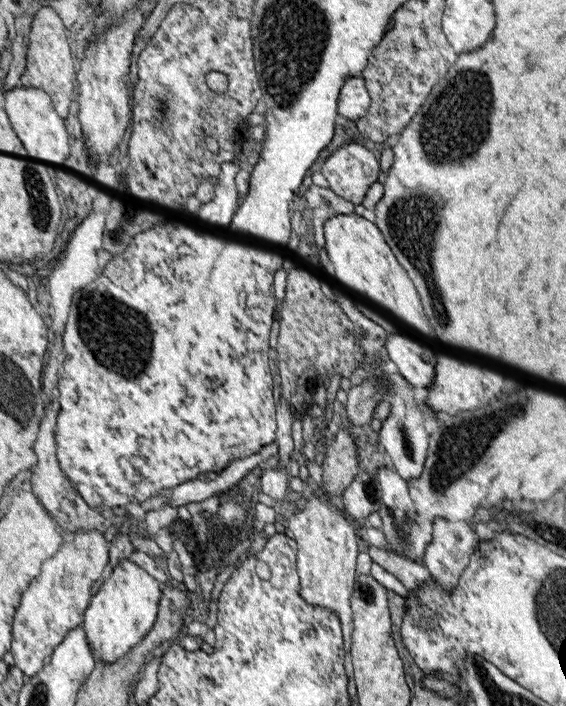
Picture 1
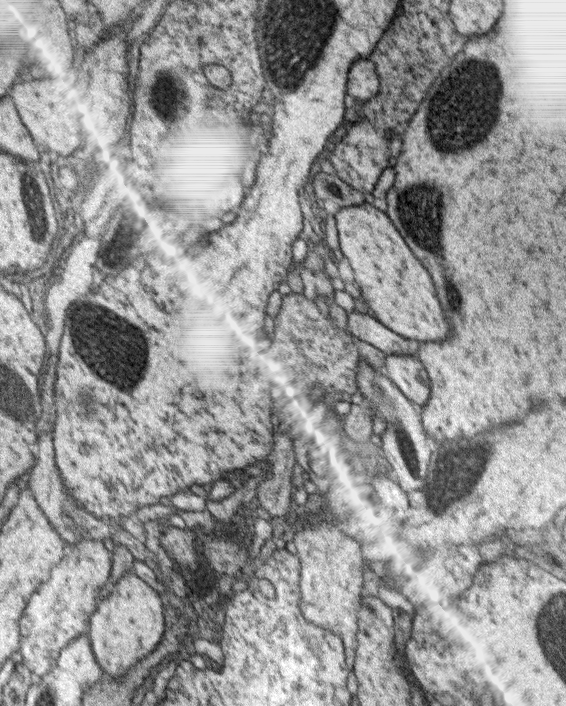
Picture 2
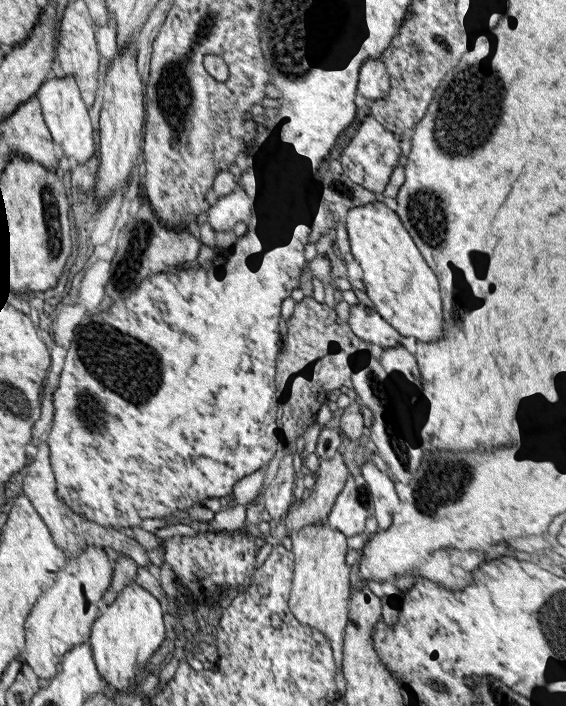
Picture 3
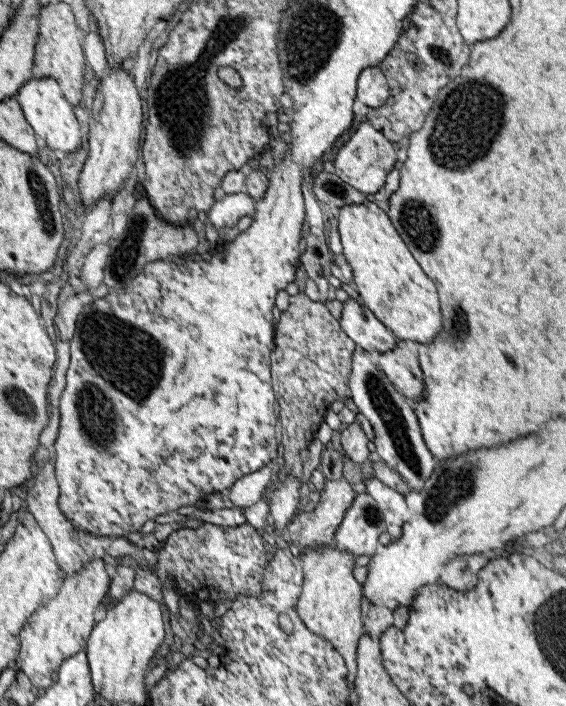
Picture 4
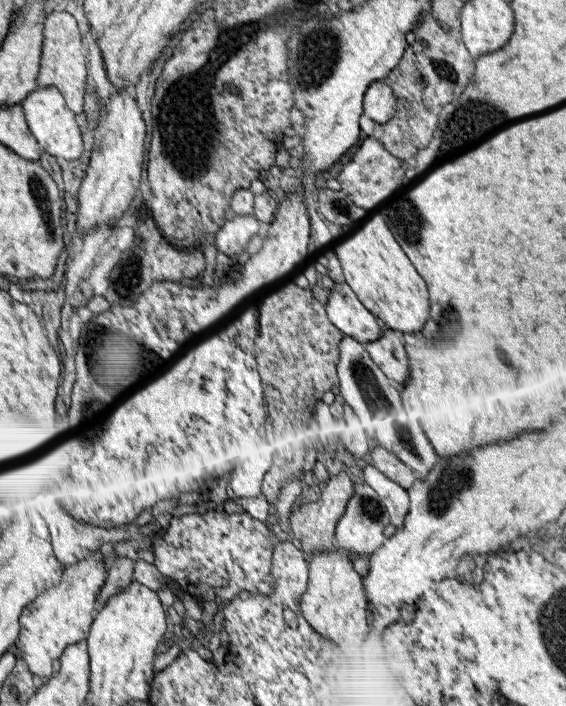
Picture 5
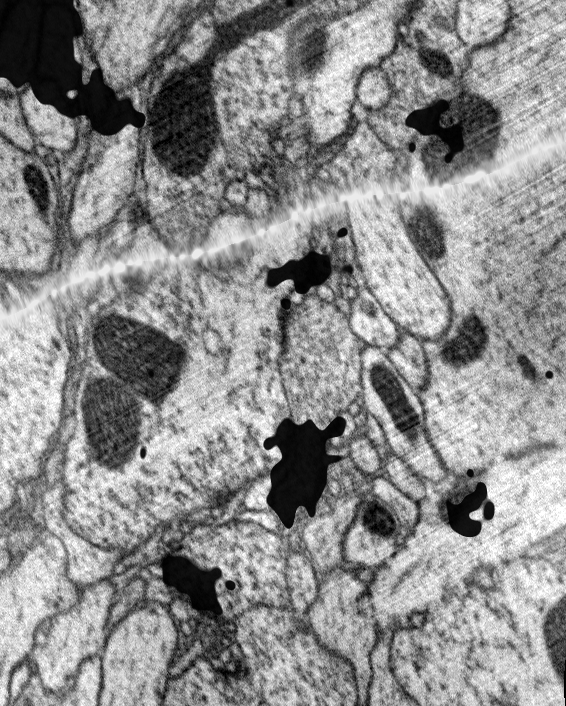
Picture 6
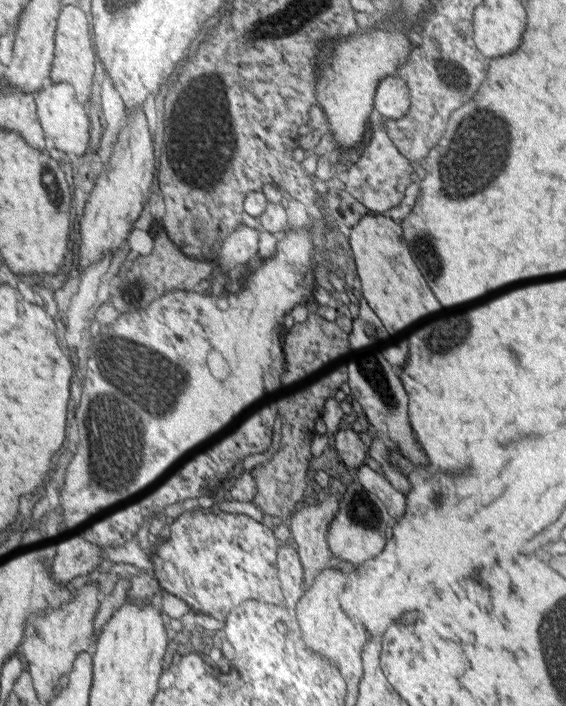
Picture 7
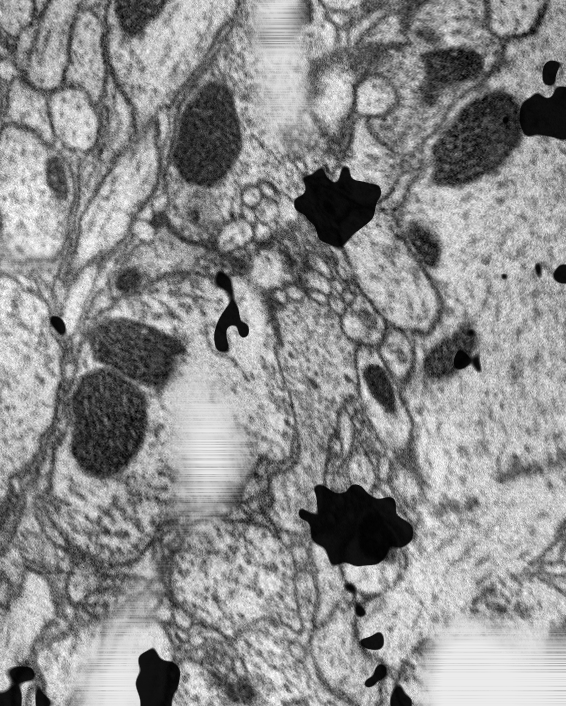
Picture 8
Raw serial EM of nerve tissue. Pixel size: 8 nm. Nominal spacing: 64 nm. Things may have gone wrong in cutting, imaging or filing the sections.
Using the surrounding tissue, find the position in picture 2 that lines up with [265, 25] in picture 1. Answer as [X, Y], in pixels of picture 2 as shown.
[263, 15]

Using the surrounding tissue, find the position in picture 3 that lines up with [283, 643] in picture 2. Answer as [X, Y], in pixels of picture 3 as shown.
[272, 639]

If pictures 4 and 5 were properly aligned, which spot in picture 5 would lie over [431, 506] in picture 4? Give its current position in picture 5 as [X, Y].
[431, 496]

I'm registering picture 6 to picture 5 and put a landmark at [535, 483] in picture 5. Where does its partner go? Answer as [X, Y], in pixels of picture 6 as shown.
[542, 489]

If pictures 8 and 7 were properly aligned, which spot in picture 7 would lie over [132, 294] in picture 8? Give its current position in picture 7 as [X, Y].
[140, 316]

